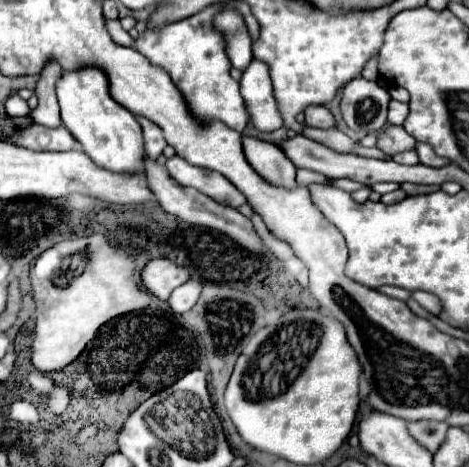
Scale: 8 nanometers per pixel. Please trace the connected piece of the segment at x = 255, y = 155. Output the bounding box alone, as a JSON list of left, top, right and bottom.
[243,136,297,188]

